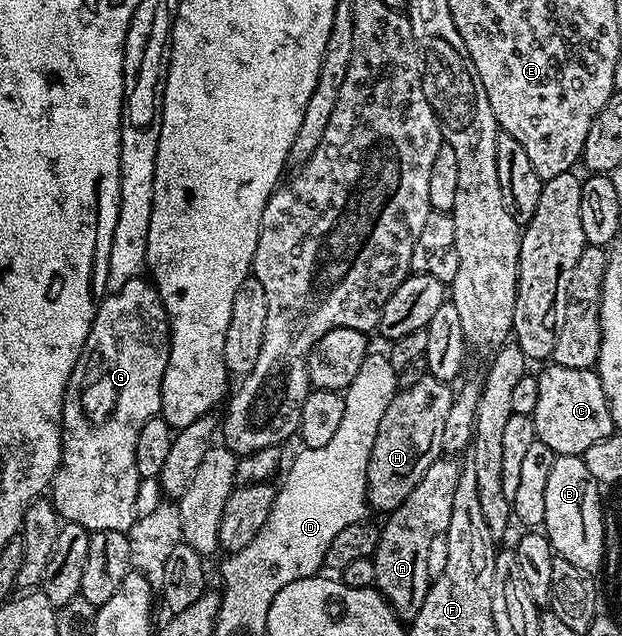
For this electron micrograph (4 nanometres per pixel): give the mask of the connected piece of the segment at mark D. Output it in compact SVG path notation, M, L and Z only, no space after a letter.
M373 351L362 362L362 366L358 366L358 374L354 374L354 382L343 393L344 409L342 410L342 422L338 425L337 432L334 433L334 438L330 438L330 442L326 442L326 446L321 448L304 448L300 453L291 460L287 465L288 473L284 476L284 481L279 481L278 491L274 498L274 506L268 515L268 527L264 531L263 541L273 540L272 536L276 536L276 540L288 540L288 556L296 556L296 560L292 560L292 576L297 576L299 580L307 576L315 576L321 569L326 554L326 546L330 546L331 540L340 533L341 530L346 530L346 526L354 526L355 524L367 521L370 513L370 505L368 503L368 463L370 462L370 454L374 446L374 438L378 438L378 426L382 422L382 414L386 414L386 406L390 406L390 402L396 397L398 391L398 373L394 370L392 364L388 361L387 355L382 351Z

